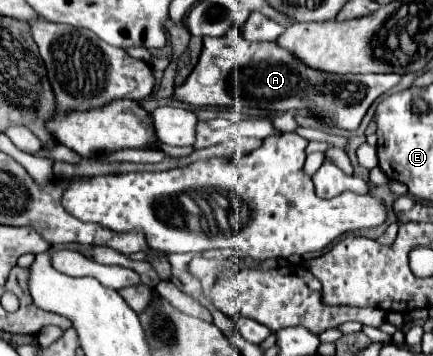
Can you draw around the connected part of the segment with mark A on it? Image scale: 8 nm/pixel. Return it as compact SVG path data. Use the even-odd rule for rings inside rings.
M231 28L227 36L221 38L205 38L203 40L203 52L201 58L187 78L183 86L177 86L173 96L177 100L183 100L191 106L227 106L233 110L239 108L265 108L275 112L289 112L299 108L313 108L317 116L329 120L335 126L341 126L345 130L355 130L367 108L373 104L375 98L379 98L383 92L391 90L395 84L399 84L401 74L323 74L317 70L311 70L303 66L299 60L295 60L287 50L279 48L275 42L247 42L241 36L241 28Z

